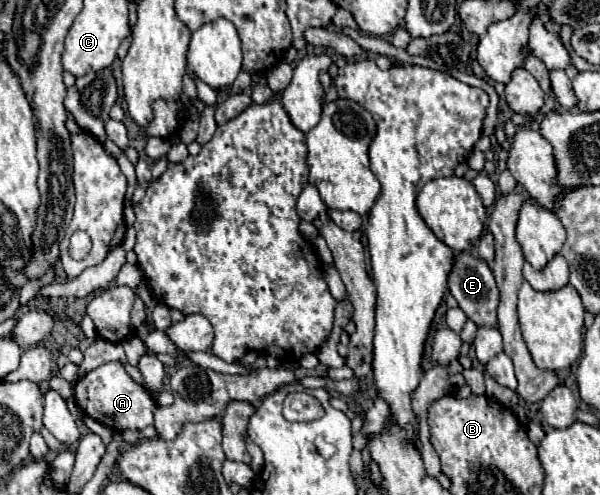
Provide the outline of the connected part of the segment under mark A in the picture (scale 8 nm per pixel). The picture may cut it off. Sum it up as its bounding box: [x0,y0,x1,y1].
[74,363,156,431]

